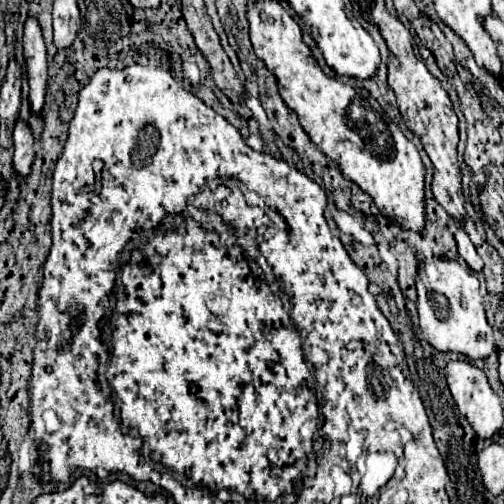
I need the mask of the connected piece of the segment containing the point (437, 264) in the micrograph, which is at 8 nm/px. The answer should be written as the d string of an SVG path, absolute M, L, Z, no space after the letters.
M436 256L418 264L418 316L424 338L440 352L458 352L472 360L488 358L494 352L492 328L484 316L478 278L464 270L456 258Z

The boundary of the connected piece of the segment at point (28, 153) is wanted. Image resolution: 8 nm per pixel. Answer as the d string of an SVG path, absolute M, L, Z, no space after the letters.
M24 120L16 122L14 128L14 168L18 174L28 176L34 164L36 152L34 152L34 136L30 130L30 124Z

